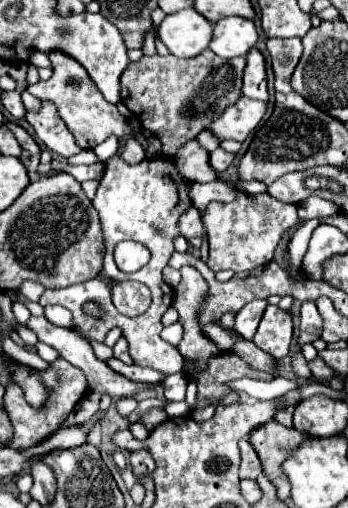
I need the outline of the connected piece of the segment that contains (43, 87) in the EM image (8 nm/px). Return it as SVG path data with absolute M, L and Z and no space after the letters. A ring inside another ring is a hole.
M50 53L50 55L60 55L60 63L52 63L54 65L52 77L46 81L29 85L27 90L41 101L48 100L52 105L56 105L56 109L60 111L60 117L64 119L70 133L76 135L76 143L82 149L92 149L98 143L106 141L110 135L116 135L118 141L124 143L124 147L120 151L124 161L138 163L138 161L144 160L146 151L136 141L130 123L126 121L126 117L120 115L116 105L112 105L112 103L104 101L104 97L100 97L100 91L96 89L96 85L92 85L92 81L88 79L88 73L84 69L80 69L80 63L70 57L64 57L62 53Z

